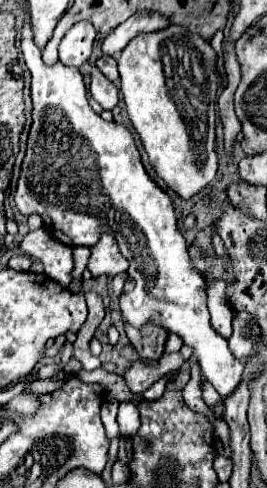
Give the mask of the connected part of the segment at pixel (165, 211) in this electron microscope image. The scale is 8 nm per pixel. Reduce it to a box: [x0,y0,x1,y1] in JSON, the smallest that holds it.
[16,22,244,398]

